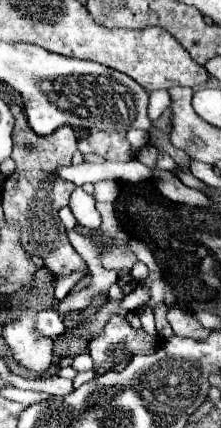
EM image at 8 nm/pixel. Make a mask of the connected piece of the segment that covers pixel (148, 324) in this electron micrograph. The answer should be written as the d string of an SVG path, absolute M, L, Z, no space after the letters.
M143 307L140 312L140 321L142 327L148 334L152 334L152 336L158 336L158 332L155 327L155 320L152 309L149 307Z

